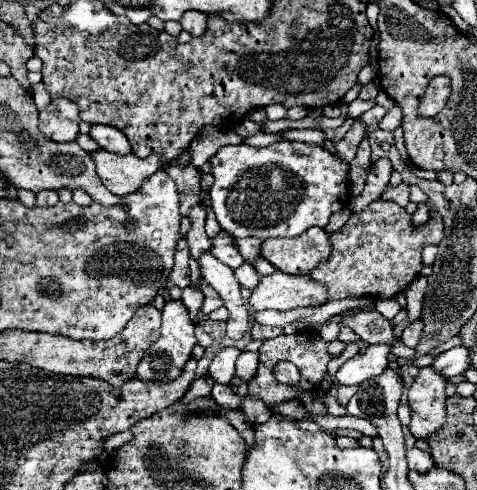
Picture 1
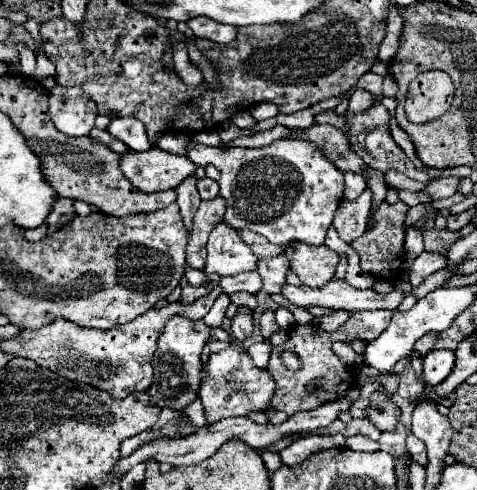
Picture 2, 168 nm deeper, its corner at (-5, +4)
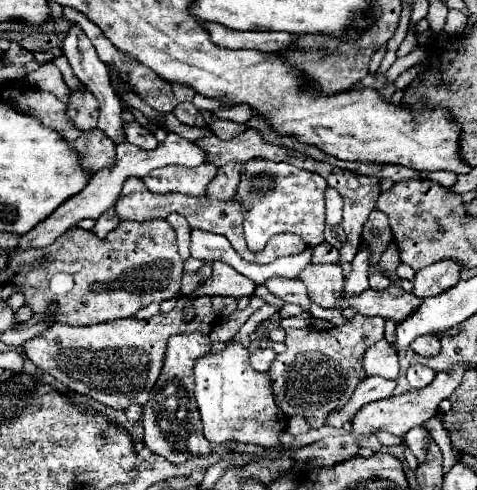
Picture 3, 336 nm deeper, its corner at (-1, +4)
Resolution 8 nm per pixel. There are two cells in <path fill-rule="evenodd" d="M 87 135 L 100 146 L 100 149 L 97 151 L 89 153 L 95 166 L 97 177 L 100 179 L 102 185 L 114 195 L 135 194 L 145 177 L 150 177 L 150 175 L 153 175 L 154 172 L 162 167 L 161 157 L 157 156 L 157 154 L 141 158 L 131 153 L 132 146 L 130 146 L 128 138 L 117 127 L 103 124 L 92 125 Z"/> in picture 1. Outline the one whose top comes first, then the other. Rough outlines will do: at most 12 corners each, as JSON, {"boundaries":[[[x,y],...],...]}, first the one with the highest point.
{"boundaries":[[[92,125],[87,134],[109,153],[132,152],[117,127]],[[102,148],[89,154],[100,182],[117,196],[135,194],[162,167]]]}

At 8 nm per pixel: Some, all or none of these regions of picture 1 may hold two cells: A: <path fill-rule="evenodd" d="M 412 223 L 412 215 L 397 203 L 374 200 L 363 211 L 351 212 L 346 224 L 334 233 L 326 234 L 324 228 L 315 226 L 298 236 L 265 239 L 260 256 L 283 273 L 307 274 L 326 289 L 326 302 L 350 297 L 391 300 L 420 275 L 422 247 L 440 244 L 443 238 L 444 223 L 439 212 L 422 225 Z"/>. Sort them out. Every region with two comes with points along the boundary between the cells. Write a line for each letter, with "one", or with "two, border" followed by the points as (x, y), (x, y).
A: two, border (329, 234), (327, 239), (330, 253), (327, 259), (314, 266), (307, 274)

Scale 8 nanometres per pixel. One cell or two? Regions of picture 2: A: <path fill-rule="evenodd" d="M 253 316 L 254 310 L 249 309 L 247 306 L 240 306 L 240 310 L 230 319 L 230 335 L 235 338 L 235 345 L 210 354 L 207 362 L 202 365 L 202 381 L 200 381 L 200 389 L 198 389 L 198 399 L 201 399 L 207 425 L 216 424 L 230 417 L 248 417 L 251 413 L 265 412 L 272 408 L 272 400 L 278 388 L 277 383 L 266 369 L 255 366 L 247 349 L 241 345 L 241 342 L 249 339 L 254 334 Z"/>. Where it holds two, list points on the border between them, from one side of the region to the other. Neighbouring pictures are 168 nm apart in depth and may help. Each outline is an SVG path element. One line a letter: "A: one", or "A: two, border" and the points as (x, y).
A: one

